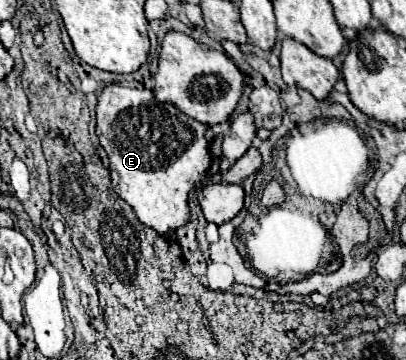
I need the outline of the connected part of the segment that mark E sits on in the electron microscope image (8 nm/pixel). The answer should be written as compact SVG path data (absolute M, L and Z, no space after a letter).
M111 84L103 88L99 94L97 102L97 138L103 150L109 156L109 172L111 180L115 186L115 192L121 200L125 200L137 214L137 218L153 228L157 234L165 236L171 230L177 230L179 226L185 226L189 222L189 206L187 206L187 194L199 182L209 164L211 164L211 154L209 154L209 142L205 140L207 126L201 122L195 122L193 118L187 118L181 110L177 110L171 104L157 102L153 92L143 88L125 88L119 84Z

